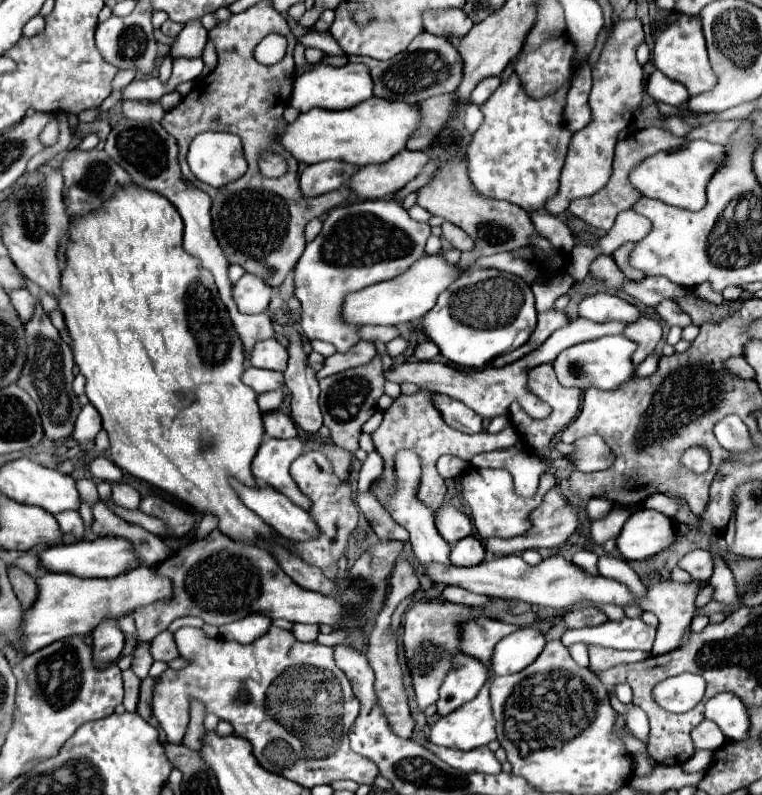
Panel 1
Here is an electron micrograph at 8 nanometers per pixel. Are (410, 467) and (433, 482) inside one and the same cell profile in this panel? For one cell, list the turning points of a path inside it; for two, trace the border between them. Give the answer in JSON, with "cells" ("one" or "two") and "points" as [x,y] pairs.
{"cells":"two","points":[[395,457],[400,450],[406,448],[412,449],[419,455],[422,469],[418,490],[419,499],[424,501],[427,507],[434,512]]}

